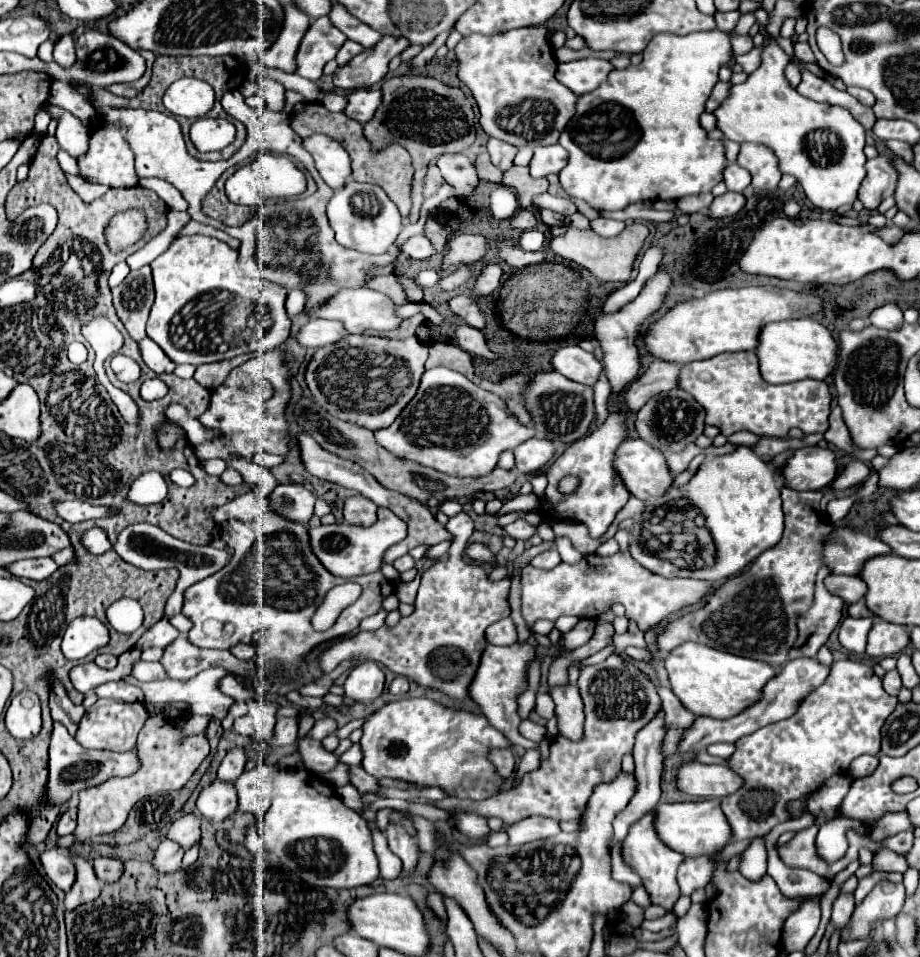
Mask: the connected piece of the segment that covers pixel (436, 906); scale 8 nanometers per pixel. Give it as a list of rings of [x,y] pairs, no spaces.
[[[432,892],[432,894],[428,896],[428,904],[430,904],[430,908],[440,916],[440,920],[446,924],[446,910],[444,910],[444,902],[442,902],[442,894]]]

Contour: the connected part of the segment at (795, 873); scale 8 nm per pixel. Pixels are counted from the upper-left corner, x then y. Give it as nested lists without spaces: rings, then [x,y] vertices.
[[[804,814],[802,818],[790,819],[784,823],[775,826],[772,831],[765,836],[766,849],[768,852],[767,874],[770,874],[782,894],[786,898],[802,898],[802,896],[814,896],[814,894],[824,894],[830,884],[820,878],[818,874],[810,870],[792,870],[786,868],[784,862],[780,862],[780,856],[777,851],[777,840],[779,836],[786,831],[798,832],[802,828],[812,826],[816,820],[814,814]]]

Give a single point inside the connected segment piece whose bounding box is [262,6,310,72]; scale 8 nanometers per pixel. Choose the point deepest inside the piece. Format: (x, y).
(281, 55)

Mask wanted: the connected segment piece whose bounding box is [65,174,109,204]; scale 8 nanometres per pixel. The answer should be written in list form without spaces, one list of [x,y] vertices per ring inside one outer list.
[[[65,174],[71,188],[79,195],[83,202],[92,202],[96,198],[103,196],[108,190],[108,186],[98,186],[98,184],[90,184],[90,182],[84,182],[80,178],[76,178],[74,175]]]

